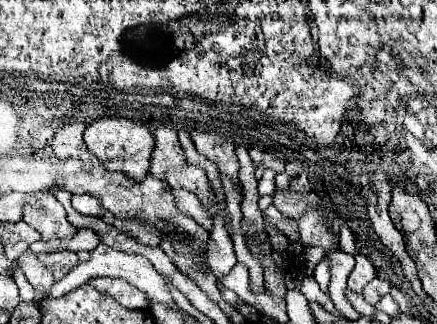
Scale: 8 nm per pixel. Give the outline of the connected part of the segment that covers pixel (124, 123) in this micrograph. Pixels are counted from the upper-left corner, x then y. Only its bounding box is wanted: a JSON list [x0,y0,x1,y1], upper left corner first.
[83,118,155,180]

